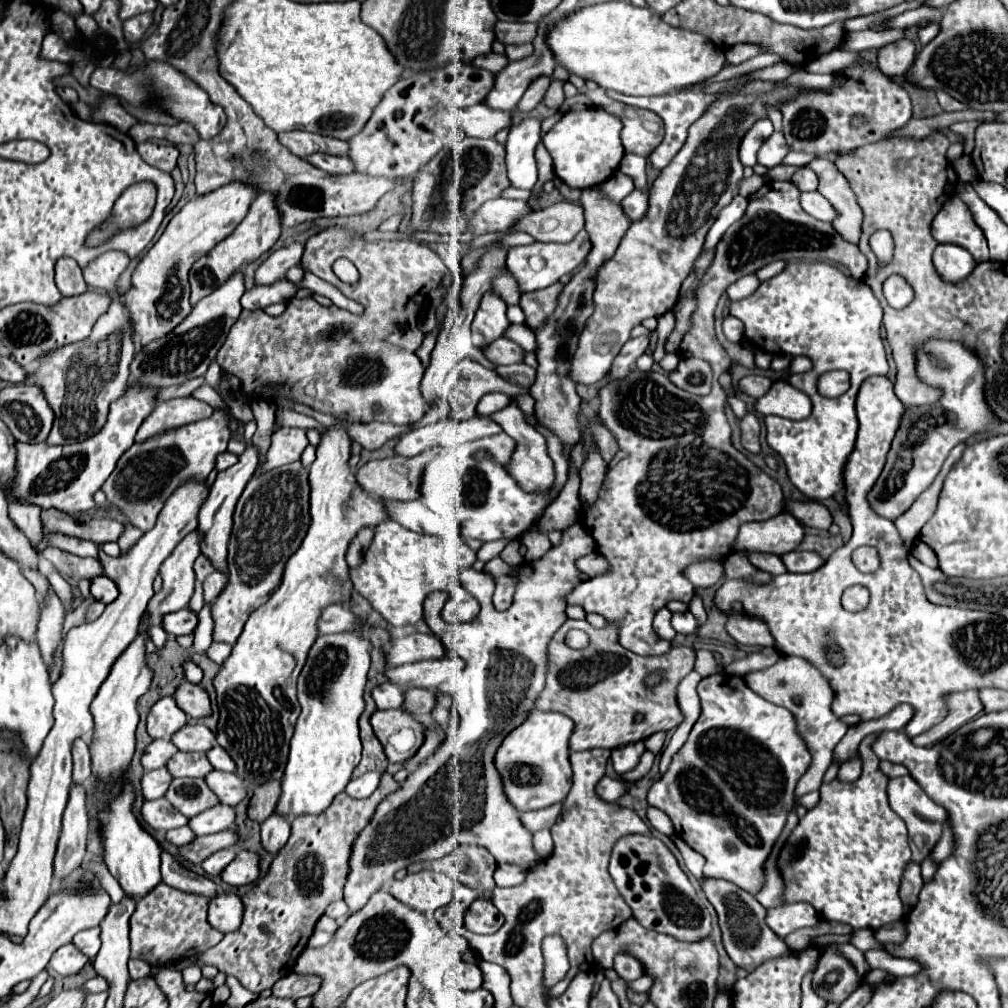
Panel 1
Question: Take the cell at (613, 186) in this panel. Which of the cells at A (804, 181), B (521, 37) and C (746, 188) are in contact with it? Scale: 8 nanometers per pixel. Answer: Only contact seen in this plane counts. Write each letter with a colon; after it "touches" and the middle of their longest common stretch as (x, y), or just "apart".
A: apart
B: apart
C: apart

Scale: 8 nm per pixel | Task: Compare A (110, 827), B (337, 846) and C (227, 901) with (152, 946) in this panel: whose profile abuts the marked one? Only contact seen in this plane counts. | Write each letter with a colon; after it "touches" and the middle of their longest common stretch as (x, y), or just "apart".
A: touches (149, 892)
B: touches (214, 945)
C: touches (210, 923)

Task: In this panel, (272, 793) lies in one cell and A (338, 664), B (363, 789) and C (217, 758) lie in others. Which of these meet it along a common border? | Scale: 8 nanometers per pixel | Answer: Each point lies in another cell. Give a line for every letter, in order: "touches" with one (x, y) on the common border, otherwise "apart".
A: touches (278, 797)
B: apart
C: apart

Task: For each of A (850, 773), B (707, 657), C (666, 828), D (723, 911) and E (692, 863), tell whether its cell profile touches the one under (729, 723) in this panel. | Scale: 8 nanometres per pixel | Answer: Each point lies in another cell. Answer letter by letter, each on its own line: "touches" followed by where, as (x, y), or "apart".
A: apart
B: touches (708, 675)
C: touches (666, 814)
D: touches (732, 882)
E: touches (694, 850)

